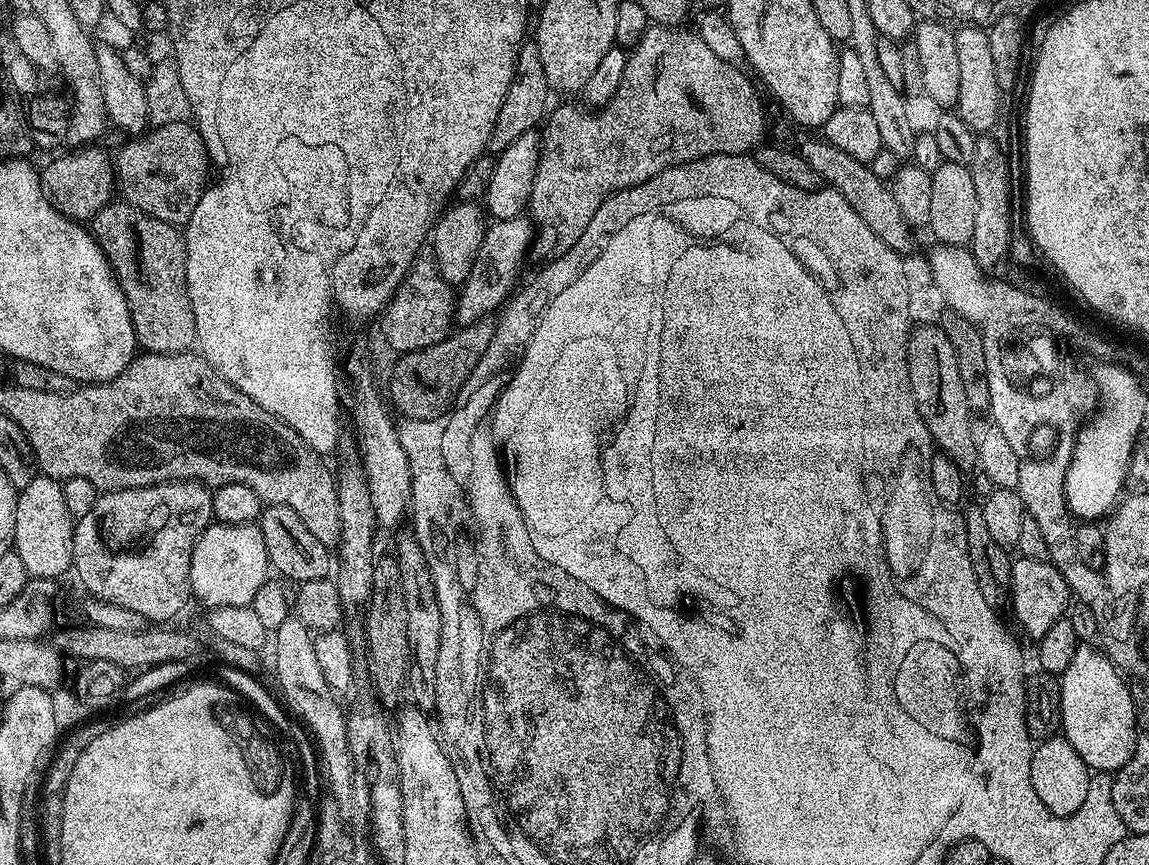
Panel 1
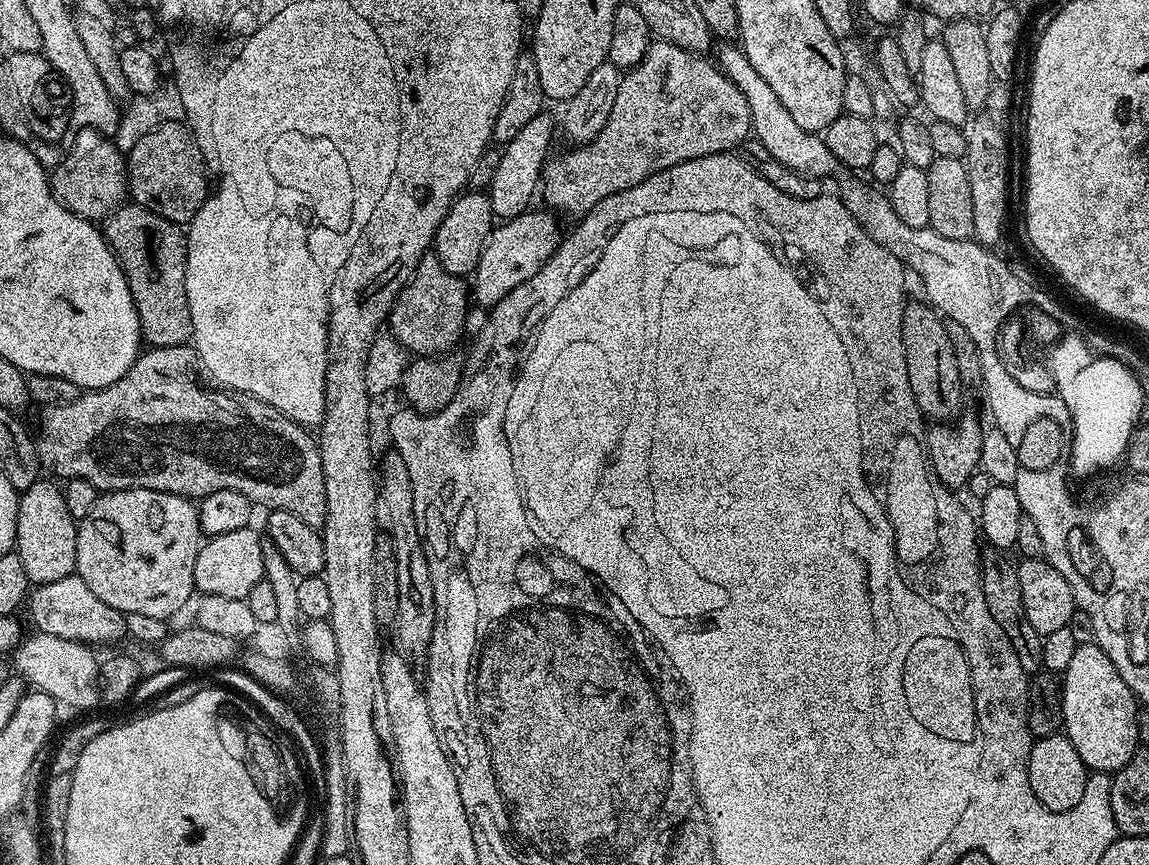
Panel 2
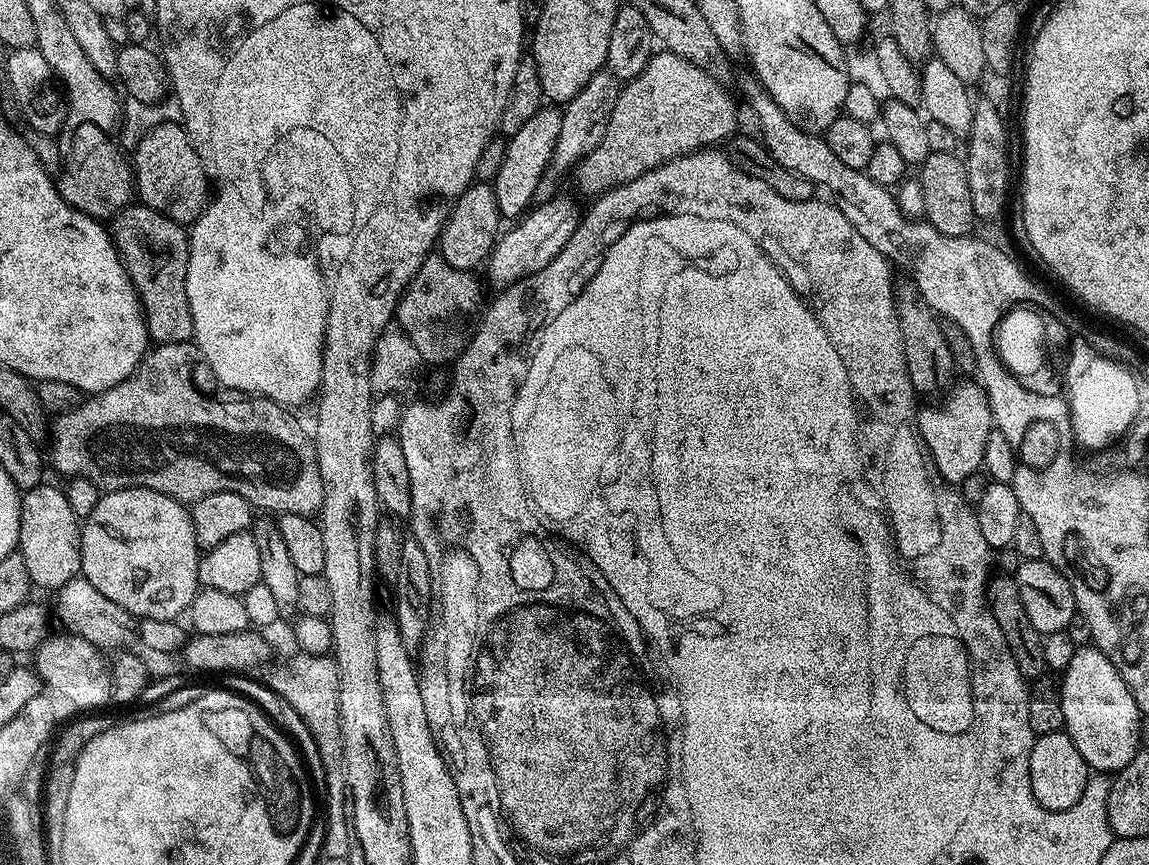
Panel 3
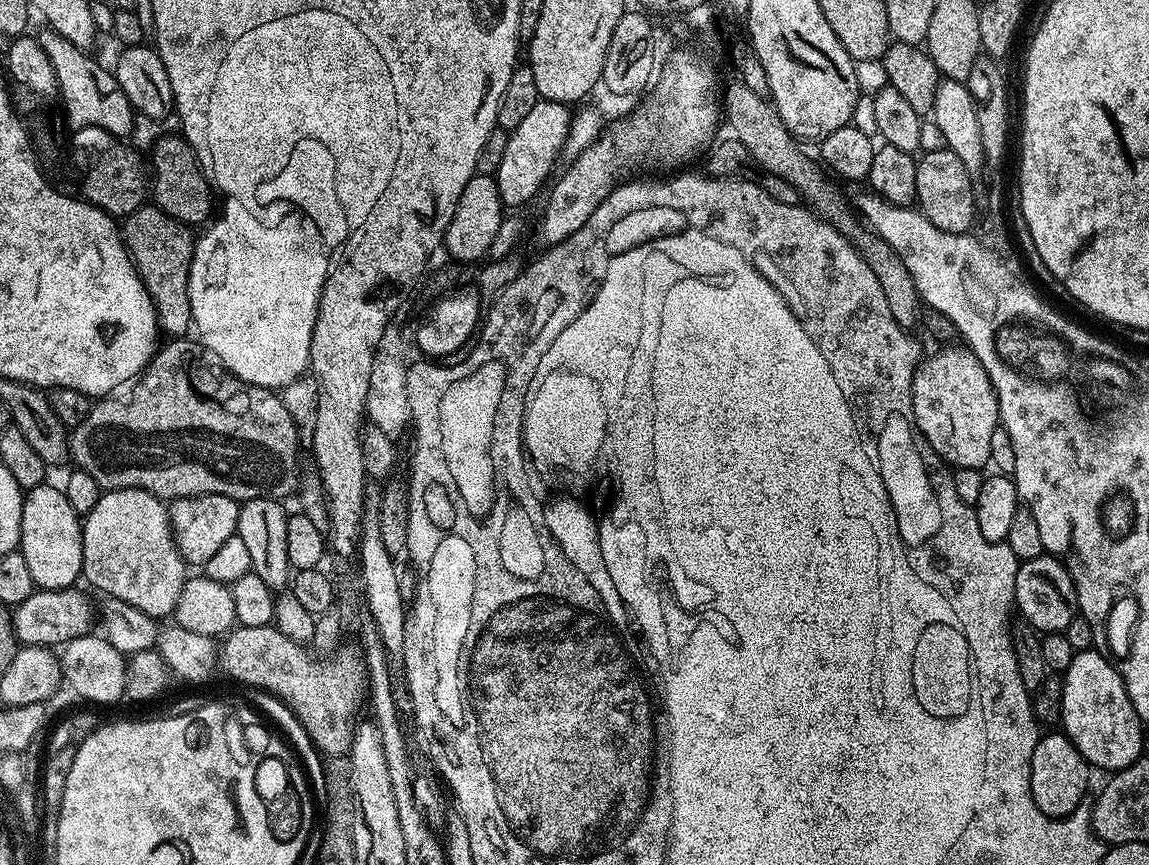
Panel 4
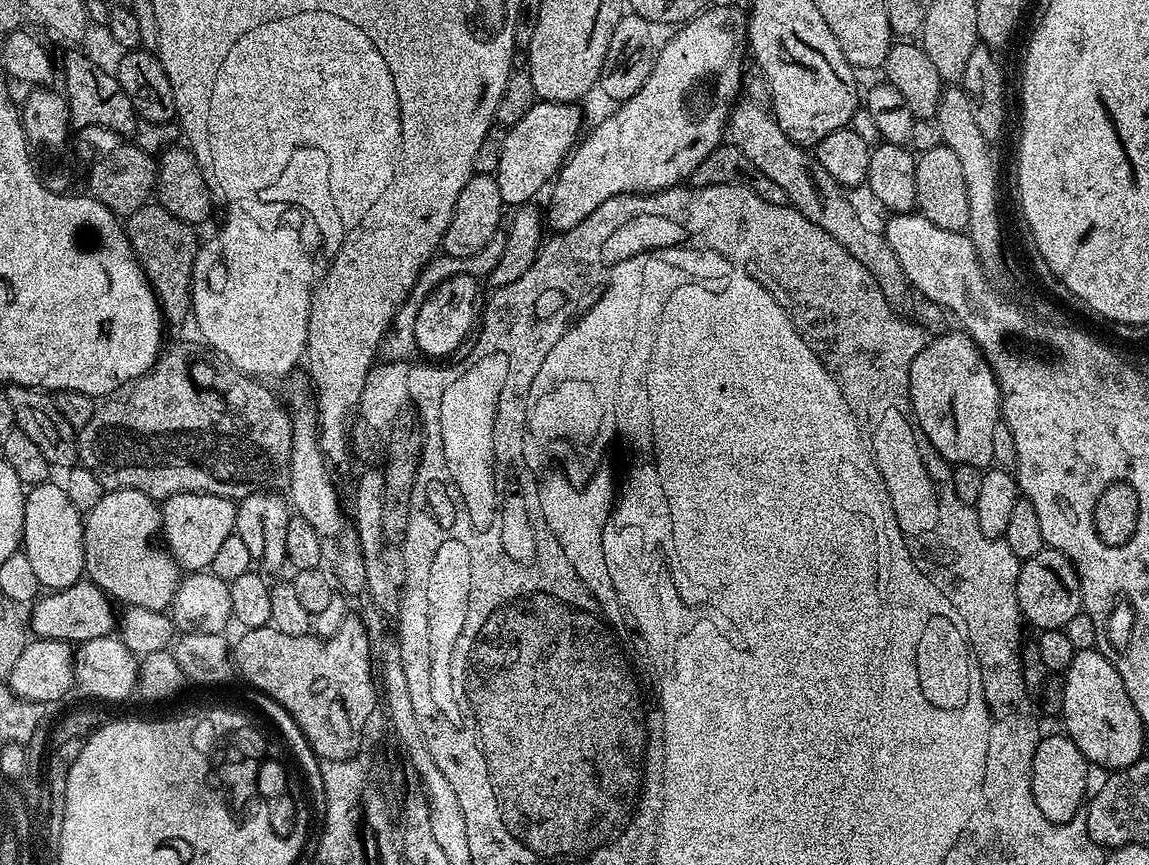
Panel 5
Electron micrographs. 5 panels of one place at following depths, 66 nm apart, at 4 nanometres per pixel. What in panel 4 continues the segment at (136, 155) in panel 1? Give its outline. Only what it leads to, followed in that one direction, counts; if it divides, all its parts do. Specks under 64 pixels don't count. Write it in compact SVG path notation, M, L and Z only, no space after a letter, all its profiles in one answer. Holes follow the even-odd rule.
M164 134L151 146L150 156L152 156L150 196L156 199L153 200L155 207L170 214L181 224L195 226L201 223L200 225L203 225L213 215L212 196L214 197L214 192L200 168L196 151L190 147L183 135L165 136Z

